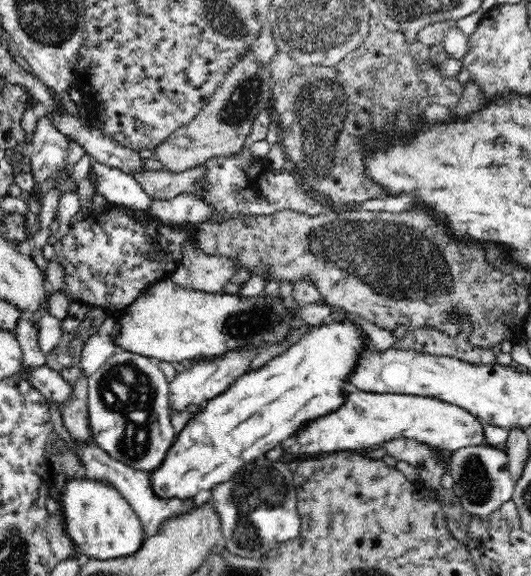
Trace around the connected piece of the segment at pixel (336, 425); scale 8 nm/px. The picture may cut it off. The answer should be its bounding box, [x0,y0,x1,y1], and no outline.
[285,389,486,456]

